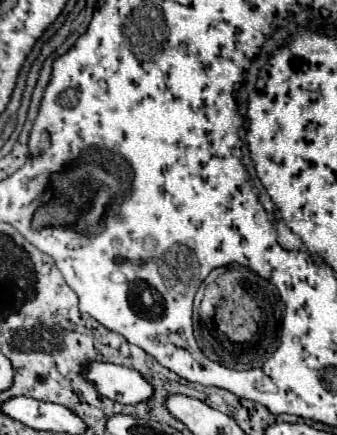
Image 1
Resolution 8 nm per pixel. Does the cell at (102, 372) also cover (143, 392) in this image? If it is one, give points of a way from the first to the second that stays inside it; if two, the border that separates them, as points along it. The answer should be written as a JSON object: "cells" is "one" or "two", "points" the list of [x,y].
{"cells":"one","points":[[123,381]]}

